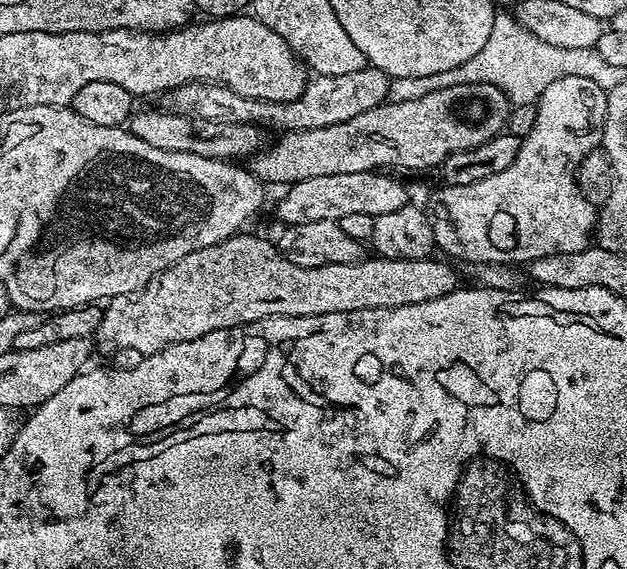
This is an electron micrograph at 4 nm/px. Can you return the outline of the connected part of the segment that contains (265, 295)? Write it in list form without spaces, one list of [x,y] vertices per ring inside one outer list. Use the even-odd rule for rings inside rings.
[[[238,231],[231,237],[225,237],[217,245],[191,251],[191,255],[183,255],[183,259],[179,259],[171,267],[156,273],[139,291],[127,291],[123,295],[108,298],[107,304],[102,308],[101,322],[95,334],[96,352],[115,355],[121,349],[132,349],[134,354],[148,355],[163,351],[167,346],[180,341],[199,339],[211,331],[246,325],[264,317],[310,317],[360,309],[403,307],[411,303],[423,303],[427,299],[437,299],[459,285],[456,268],[445,259],[433,261],[434,258],[428,256],[422,261],[390,261],[388,257],[376,255],[370,258],[370,261],[362,259],[354,265],[335,263],[299,267],[291,263],[291,259],[284,257],[272,240],[264,241],[261,237],[252,237],[249,231]]]

